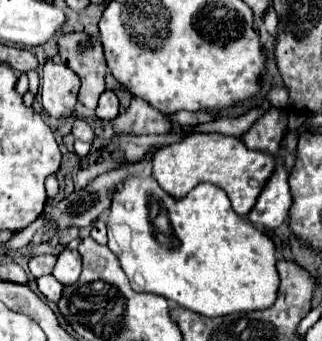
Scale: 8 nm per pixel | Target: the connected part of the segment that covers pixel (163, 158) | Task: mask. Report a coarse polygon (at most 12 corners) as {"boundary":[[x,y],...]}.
{"boundary":[[194,133],[152,157],[176,199],[200,183],[248,215],[274,157],[238,137]]}

